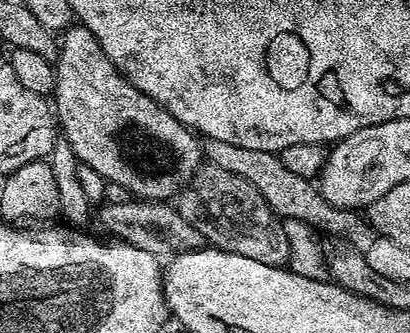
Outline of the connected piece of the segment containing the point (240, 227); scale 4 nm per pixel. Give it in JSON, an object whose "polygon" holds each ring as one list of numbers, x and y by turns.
{"polygon":[[205,166,181,189,175,200,175,207,181,216,195,226,212,247,222,248,231,254,243,254,243,258,255,258,255,262,263,262,267,266,280,268,289,263,289,248,282,225,278,217,267,206,263,194,255,190,249,182,239,178,239,174,231,174,231,170,223,170,212,166]]}

